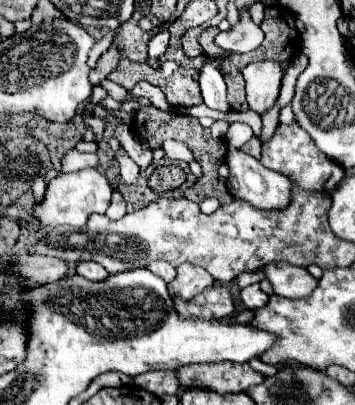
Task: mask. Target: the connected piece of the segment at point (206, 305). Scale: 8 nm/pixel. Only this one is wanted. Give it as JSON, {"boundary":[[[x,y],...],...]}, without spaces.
{"boundary":[[[212,285],[204,293],[196,295],[196,299],[190,301],[182,301],[174,297],[174,303],[180,315],[196,315],[198,319],[230,317],[234,311],[232,291],[226,285]]]}

